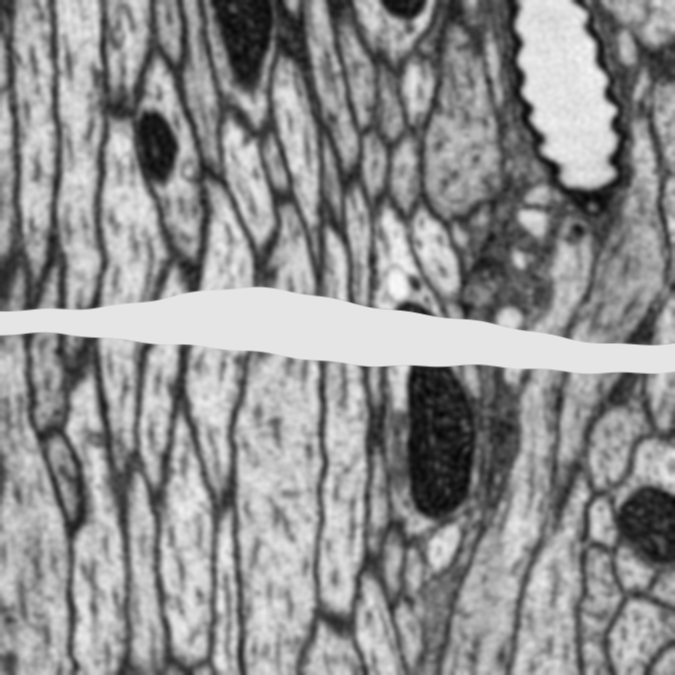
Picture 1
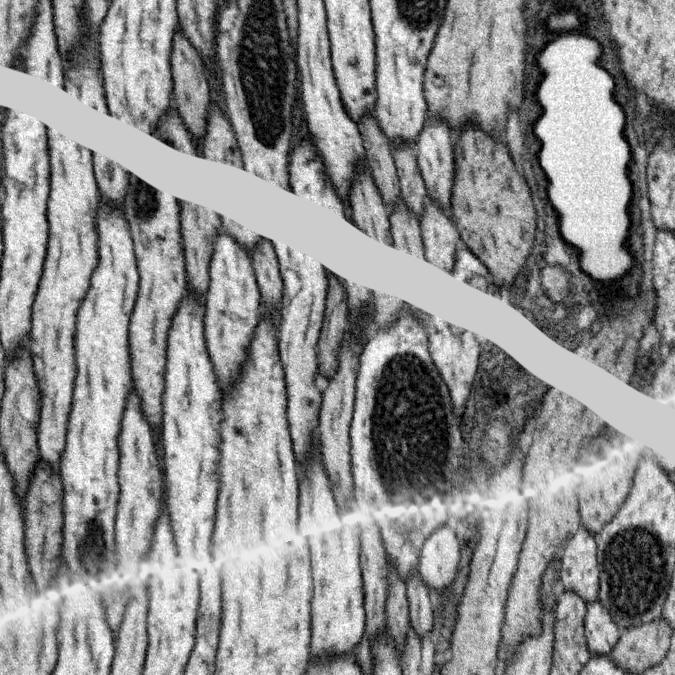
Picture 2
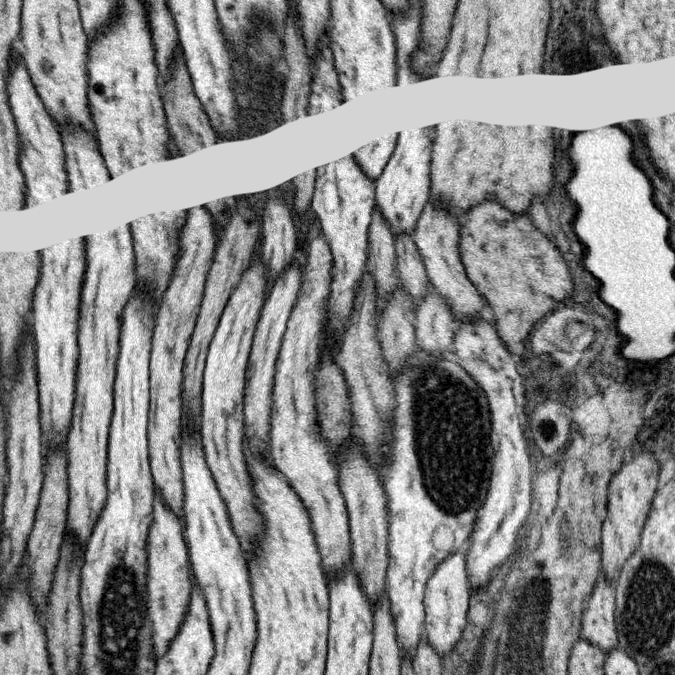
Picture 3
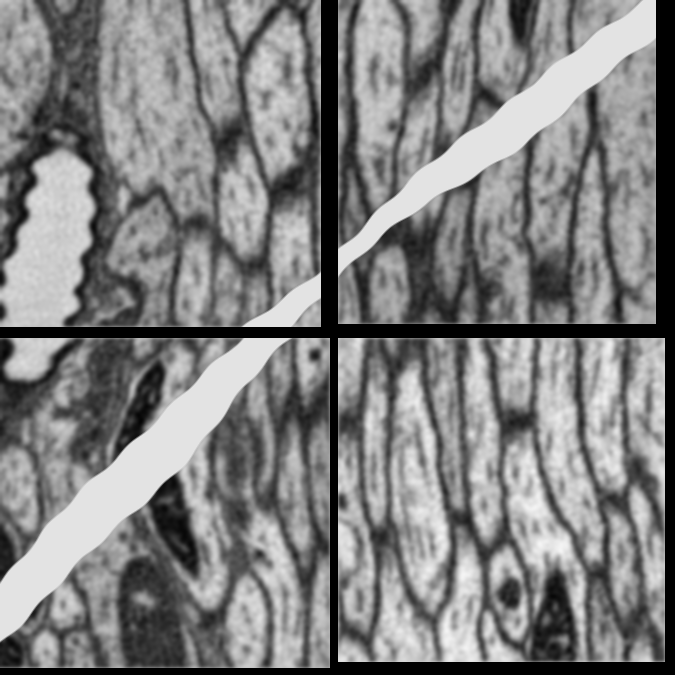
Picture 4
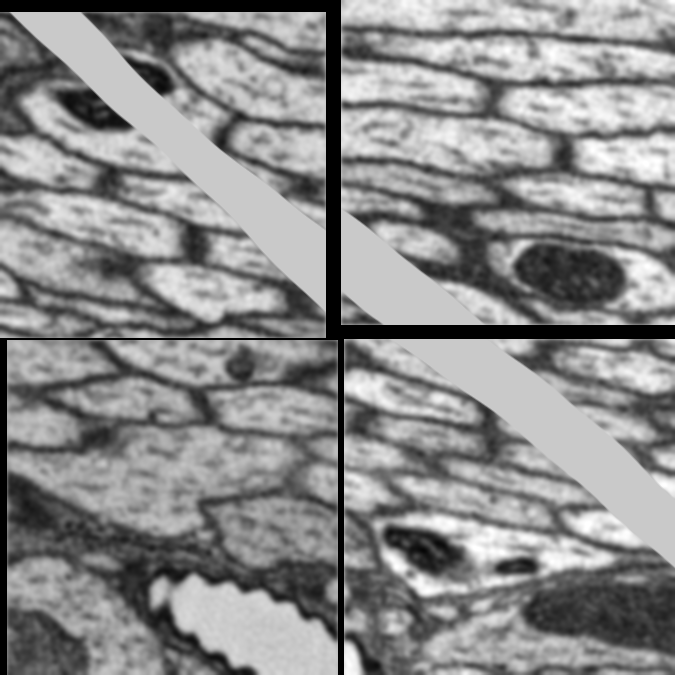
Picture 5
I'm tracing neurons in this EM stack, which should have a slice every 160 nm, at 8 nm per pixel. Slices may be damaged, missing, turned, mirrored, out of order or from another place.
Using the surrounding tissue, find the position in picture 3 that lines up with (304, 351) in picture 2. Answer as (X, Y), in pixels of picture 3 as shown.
(302, 344)

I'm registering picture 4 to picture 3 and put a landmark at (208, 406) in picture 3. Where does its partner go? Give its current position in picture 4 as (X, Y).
(426, 366)

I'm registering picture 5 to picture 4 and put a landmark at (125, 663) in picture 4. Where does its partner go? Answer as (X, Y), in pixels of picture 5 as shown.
(593, 635)

